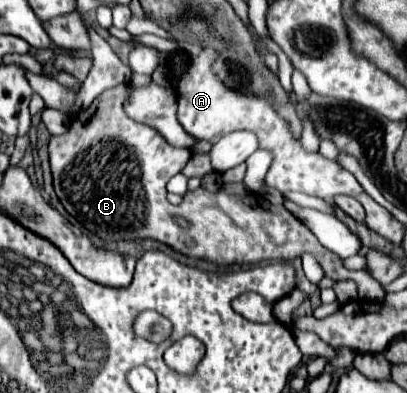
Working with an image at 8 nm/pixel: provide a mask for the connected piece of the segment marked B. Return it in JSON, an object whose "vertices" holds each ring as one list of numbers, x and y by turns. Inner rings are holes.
{"vertices":[[121,83,119,87,111,87,103,91,97,99,97,111,89,117,87,123,79,131,73,127,65,135,53,135,49,139,49,163,53,171,53,187,63,203,65,211,73,215,83,227,87,227,93,235,103,239,105,243,113,241,137,241,137,239,153,239,169,245,173,251,183,253,193,259,207,259,215,265,251,265,261,261,287,261,291,263,291,251,307,251,311,253,317,263,321,265,323,273,333,281,351,279,357,283,359,299,363,301,379,301,385,297,383,287,367,273,367,271,349,271,343,267,343,261,325,249,317,237,297,219,293,217,283,205,273,205,257,193,249,197,229,197,227,193,219,191,215,195,203,191,201,187,183,197,181,205,171,205,167,201,167,181,177,175,189,161,187,149,177,149,169,145,153,127,145,123,135,123,129,115,123,113,123,103,127,103,127,85],[175,217,187,219,189,227,179,227]]}

